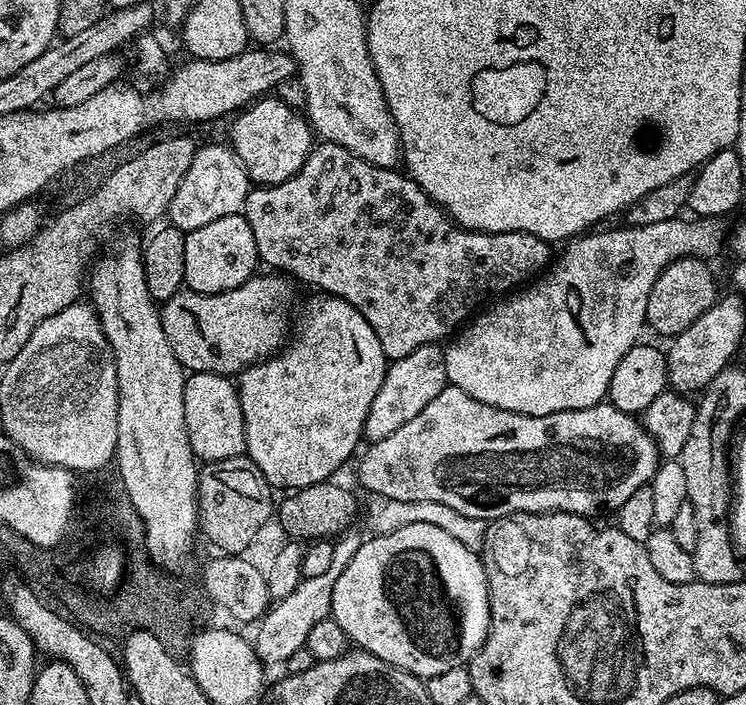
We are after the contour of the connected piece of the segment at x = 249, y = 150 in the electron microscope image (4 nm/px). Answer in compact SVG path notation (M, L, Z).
M261 98L249 104L232 122L230 147L248 172L249 181L253 185L267 186L286 182L286 178L293 176L312 153L312 125L297 109L286 106L279 98Z

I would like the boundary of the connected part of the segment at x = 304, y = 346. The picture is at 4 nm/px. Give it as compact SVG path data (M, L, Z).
M316 294L305 306L300 325L297 328L295 325L294 335L283 351L239 373L246 454L262 470L273 489L297 490L331 481L336 476L335 472L351 458L352 451L361 447L370 402L374 402L374 394L382 386L389 363L378 334L370 330L370 322L350 302L337 296Z

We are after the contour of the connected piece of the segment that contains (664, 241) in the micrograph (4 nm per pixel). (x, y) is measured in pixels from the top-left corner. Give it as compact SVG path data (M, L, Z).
M677 218L670 222L650 222L646 226L623 226L624 228L612 228L609 232L600 232L601 230L592 230L587 234L581 234L567 245L564 253L557 255L551 261L550 267L535 282L521 287L515 294L507 298L500 298L491 306L485 307L479 314L473 315L451 337L450 343L444 348L444 357L446 358L446 374L448 383L453 388L462 390L470 394L470 398L478 398L478 402L486 402L486 406L494 406L498 410L510 410L518 414L527 416L545 416L555 412L565 412L566 410L582 410L595 404L601 403L608 395L610 378L614 378L614 370L618 370L618 362L624 355L631 350L641 339L640 331L646 328L646 302L650 298L650 290L654 290L654 282L658 282L658 274L670 266L670 262L681 260L687 256L698 256L702 260L711 261L712 256L720 252L720 247L726 244L726 224L720 218L691 218L684 220Z

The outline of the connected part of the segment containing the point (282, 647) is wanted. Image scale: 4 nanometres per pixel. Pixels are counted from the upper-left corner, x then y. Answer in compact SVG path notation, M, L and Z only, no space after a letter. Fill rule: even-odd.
M329 568L317 577L303 578L293 592L277 601L260 618L256 634L252 637L252 645L262 664L285 665L291 654L307 645L310 631L314 626L331 617L334 585L338 578L340 576L336 568Z

